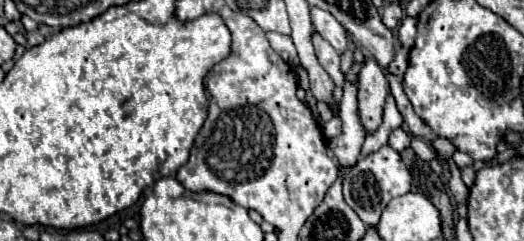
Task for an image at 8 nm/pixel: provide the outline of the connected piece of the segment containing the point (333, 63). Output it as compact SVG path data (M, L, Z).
M314 33L314 49L316 49L316 57L320 61L320 65L324 67L324 71L328 71L328 75L334 81L333 96L335 101L340 104L342 98L342 87L344 87L344 73L340 71L340 55L338 51L334 51L334 47L322 39L318 33Z

